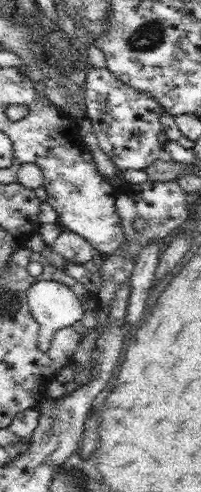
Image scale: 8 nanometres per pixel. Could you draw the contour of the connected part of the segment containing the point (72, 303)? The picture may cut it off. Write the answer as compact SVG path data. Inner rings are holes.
M39 280L27 289L27 302L40 324L37 349L46 351L55 332L73 326L84 315L82 302L64 282Z

